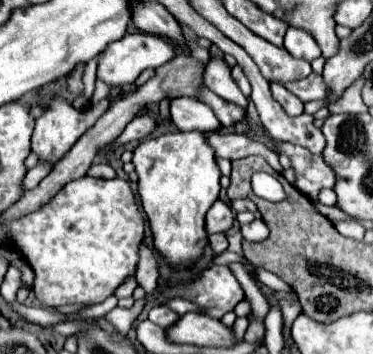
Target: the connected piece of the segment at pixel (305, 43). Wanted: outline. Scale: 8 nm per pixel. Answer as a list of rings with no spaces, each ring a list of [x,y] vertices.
[[[288,27],[284,37],[284,47],[290,51],[290,55],[304,61],[314,61],[316,57],[322,55],[318,43],[312,37],[308,37],[306,31],[300,31],[296,27]]]

